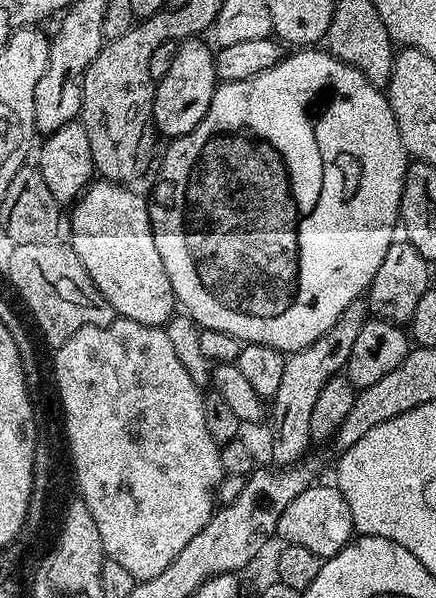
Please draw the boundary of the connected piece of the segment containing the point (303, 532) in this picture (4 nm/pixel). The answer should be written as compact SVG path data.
M313 483L289 503L289 507L282 512L281 519L278 520L276 534L283 537L286 544L306 547L326 559L340 553L350 544L355 532L349 503L345 502L338 486L319 484Z

